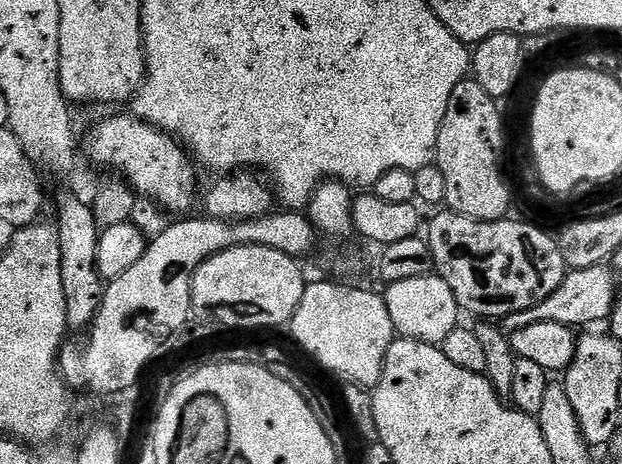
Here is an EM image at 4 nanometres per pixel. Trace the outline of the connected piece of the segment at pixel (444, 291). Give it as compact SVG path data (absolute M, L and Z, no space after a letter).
M437 273L415 276L413 280L396 280L385 287L388 316L392 316L395 331L403 338L417 342L440 344L460 324L458 301L443 278Z

